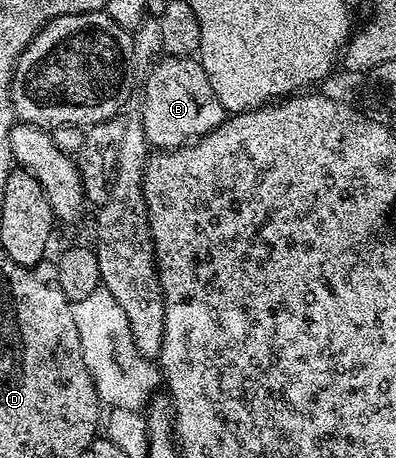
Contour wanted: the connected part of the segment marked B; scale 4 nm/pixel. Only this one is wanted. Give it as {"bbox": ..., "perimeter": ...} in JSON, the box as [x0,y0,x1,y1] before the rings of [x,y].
{"bbox":[140,55,228,150],"perimeter":[[[163,55],[145,80],[144,88],[146,93],[142,92],[140,96],[144,132],[147,134],[147,142],[158,150],[184,148],[219,128],[228,115],[220,98],[216,98],[216,90],[212,90],[212,82],[208,82],[208,74],[201,63],[189,56]]]}

